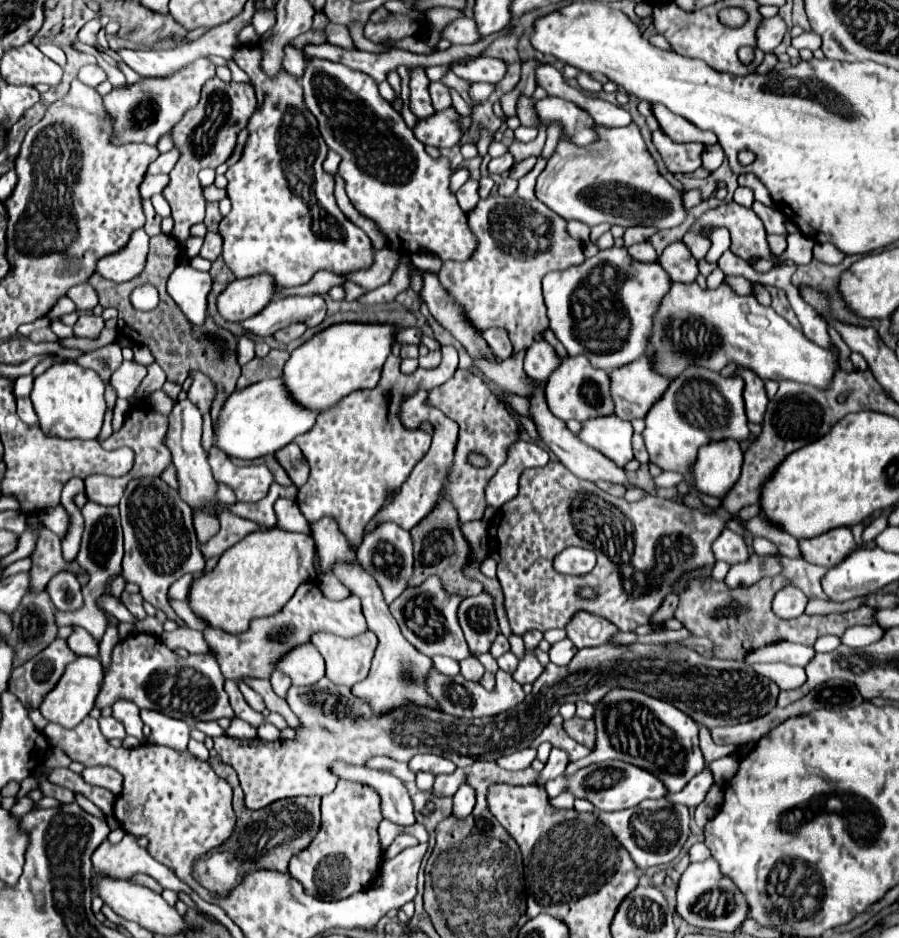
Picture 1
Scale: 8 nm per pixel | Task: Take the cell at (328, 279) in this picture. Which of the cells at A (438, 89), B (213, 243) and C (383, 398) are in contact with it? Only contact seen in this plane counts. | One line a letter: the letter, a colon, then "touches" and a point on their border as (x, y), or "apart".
A: apart
B: apart
C: apart

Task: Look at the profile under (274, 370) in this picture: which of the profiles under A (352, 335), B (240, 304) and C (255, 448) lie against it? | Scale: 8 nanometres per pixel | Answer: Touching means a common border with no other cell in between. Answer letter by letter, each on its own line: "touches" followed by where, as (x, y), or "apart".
A: touches (284, 365)
B: apart
C: touches (259, 381)

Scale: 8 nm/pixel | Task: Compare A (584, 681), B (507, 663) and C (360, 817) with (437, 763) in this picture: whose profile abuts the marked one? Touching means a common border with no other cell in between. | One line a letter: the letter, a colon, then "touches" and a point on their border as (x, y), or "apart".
A: touches (435, 755)
B: apart
C: apart

